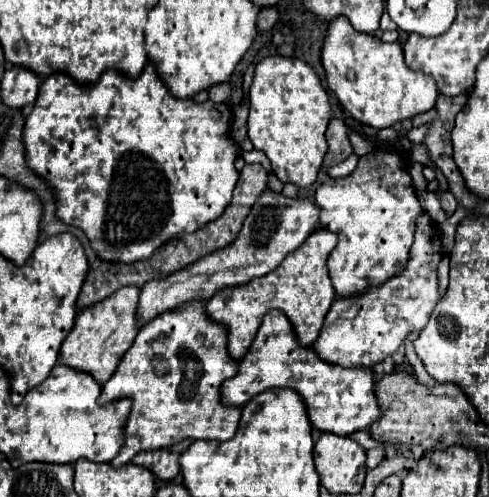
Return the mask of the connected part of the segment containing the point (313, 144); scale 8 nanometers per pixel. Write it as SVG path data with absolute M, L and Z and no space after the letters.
M270 55L256 65L250 87L248 137L254 149L270 159L272 171L282 183L294 183L302 189L316 181L328 149L326 129L330 115L328 95L318 75L302 59Z

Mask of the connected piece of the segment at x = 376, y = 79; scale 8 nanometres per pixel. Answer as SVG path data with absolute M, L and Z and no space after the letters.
M338 17L328 25L322 45L322 65L326 71L326 83L338 97L338 103L356 121L376 129L392 127L394 123L430 111L438 97L434 79L422 71L406 67L400 43L384 43L374 35L358 33L346 17Z

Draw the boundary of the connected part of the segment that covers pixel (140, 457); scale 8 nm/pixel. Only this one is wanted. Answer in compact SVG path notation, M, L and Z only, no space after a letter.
M184 439L182 443L176 443L176 445L170 447L170 449L150 451L150 453L138 453L138 455L132 459L132 463L150 469L150 471L152 471L158 479L162 479L162 481L172 481L172 479L178 475L178 471L180 471L178 457L180 457L182 451L186 451L186 447L188 447L190 443L192 443L190 439Z

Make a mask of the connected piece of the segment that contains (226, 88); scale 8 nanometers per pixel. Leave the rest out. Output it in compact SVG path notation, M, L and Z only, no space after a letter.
M228 83L214 85L214 87L210 87L210 91L208 91L208 99L214 101L214 103L224 103L224 101L228 99L228 95L230 95L230 85L228 85Z

